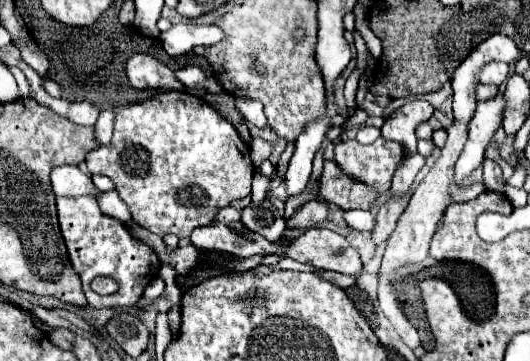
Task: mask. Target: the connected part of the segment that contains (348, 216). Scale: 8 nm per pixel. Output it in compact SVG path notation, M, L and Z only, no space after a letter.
M347 210L343 218L353 230L359 230L359 232L363 230L371 232L371 228L375 228L375 216L369 210Z

